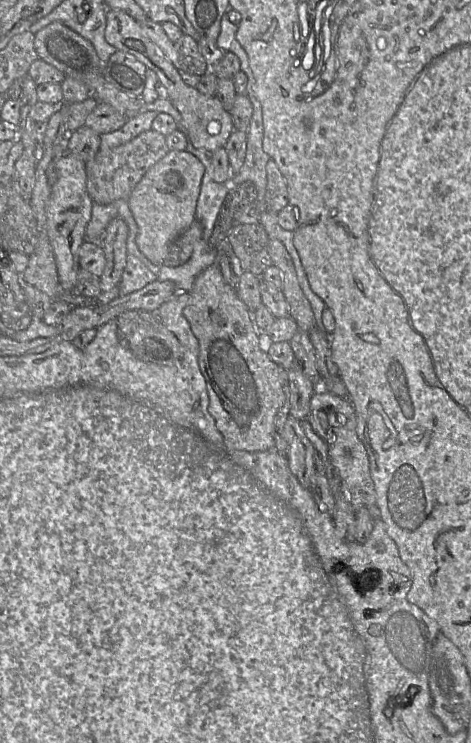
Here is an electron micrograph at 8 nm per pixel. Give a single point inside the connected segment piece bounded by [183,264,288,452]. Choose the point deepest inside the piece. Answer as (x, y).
(246, 389)

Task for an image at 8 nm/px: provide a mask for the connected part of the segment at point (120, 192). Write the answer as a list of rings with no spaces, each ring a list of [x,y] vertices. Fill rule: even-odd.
[[[149,130],[131,141],[111,150],[98,151],[96,156],[86,162],[87,192],[94,203],[107,205],[117,200],[128,200],[131,192],[145,173],[168,152],[166,136]]]

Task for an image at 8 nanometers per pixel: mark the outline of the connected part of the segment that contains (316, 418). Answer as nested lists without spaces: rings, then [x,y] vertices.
[[[316,388],[311,397],[307,420],[327,445],[328,459],[338,471],[343,497],[354,510],[366,507],[374,520],[379,519],[381,514],[376,505],[376,492],[370,476],[368,454],[356,431],[356,415],[351,401]]]

